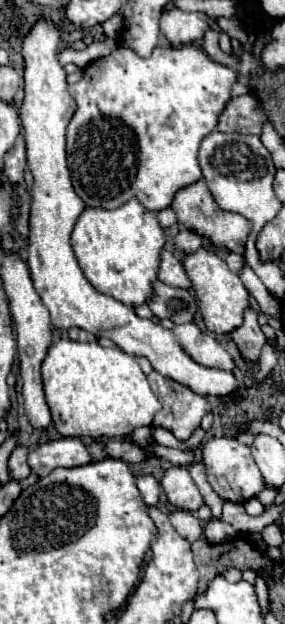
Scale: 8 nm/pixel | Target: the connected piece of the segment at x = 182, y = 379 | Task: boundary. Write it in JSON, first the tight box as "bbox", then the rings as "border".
{"bbox":[19,19,239,395],"border":[[[41,19],[35,23],[31,33],[23,41],[23,59],[25,59],[25,99],[19,109],[23,121],[23,133],[27,141],[27,167],[33,173],[33,193],[31,193],[31,211],[29,211],[29,245],[27,245],[27,265],[31,269],[33,285],[51,313],[51,323],[57,329],[81,327],[97,337],[111,339],[119,349],[129,355],[147,357],[151,367],[163,377],[187,385],[195,393],[203,395],[229,395],[239,389],[239,383],[233,373],[209,369],[195,363],[181,345],[175,341],[175,335],[155,325],[151,319],[141,319],[135,311],[117,299],[99,293],[85,277],[71,249],[69,237],[79,213],[85,209],[85,203],[75,193],[71,185],[71,173],[65,157],[65,129],[75,113],[75,101],[67,93],[67,75],[59,65],[59,51],[63,45],[61,33],[57,27]]]}

